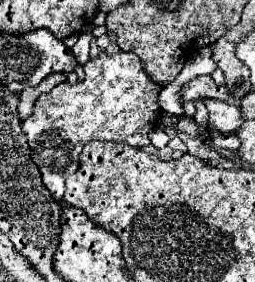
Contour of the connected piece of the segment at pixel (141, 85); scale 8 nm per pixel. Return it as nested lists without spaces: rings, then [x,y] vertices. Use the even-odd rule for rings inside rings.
[[[100,53],[92,57],[84,69],[84,81],[74,85],[60,83],[50,93],[42,93],[34,113],[22,121],[22,131],[28,137],[32,159],[42,173],[42,181],[60,203],[66,191],[64,181],[78,169],[80,151],[88,141],[114,141],[136,149],[148,147],[148,133],[156,127],[162,113],[158,103],[162,87],[148,79],[134,53]]]

